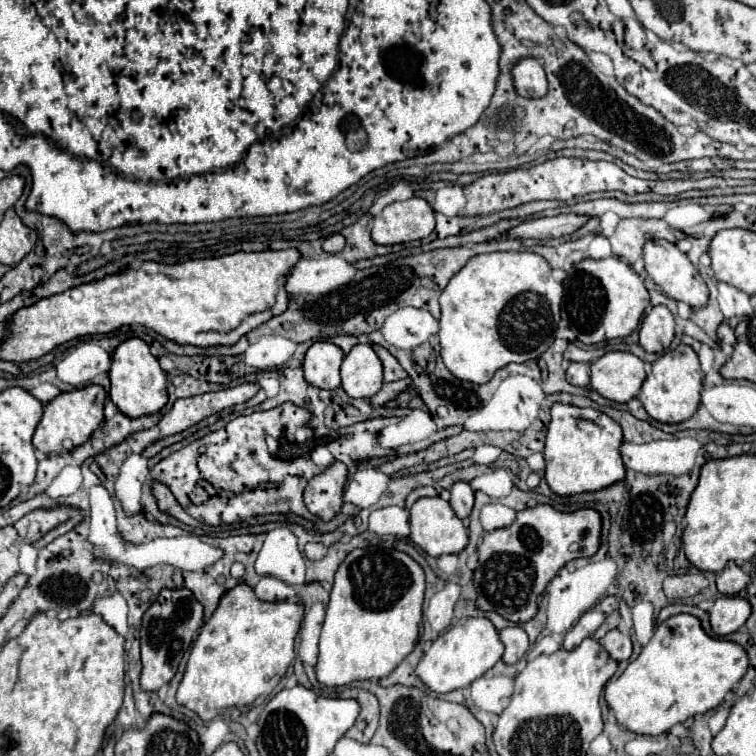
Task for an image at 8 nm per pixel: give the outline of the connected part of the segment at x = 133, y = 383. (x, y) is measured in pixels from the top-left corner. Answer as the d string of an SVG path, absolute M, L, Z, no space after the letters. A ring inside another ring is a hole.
M127 339L115 349L113 365L109 369L109 379L111 379L111 389L109 389L111 401L123 415L131 419L153 415L161 411L167 403L167 373L159 367L157 357L151 355L149 345L141 339Z

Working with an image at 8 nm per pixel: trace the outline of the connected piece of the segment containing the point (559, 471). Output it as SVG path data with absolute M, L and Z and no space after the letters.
M555 403L551 407L551 423L545 439L545 479L553 493L561 497L579 495L587 491L601 491L625 479L625 465L619 447L623 443L621 427L597 409L581 409L573 405Z

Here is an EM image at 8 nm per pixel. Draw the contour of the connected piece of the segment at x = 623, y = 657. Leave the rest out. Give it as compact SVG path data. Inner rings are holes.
M611 629L603 639L601 645L605 647L605 651L615 659L615 661L627 661L631 657L631 637L623 635L619 629Z

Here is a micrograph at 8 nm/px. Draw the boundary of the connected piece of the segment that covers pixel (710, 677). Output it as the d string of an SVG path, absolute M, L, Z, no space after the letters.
M675 615L657 625L655 635L619 679L605 687L605 701L619 725L641 735L661 735L673 725L715 709L745 675L749 659L737 643L709 637L693 615Z

